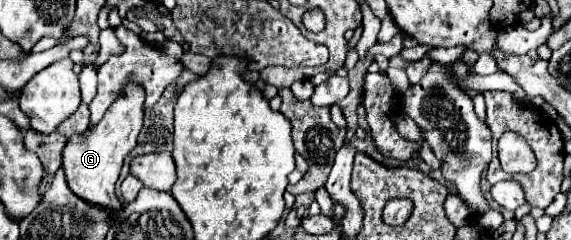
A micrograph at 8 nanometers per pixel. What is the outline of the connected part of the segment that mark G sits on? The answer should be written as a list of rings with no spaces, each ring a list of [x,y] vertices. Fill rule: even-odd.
[[[125,84],[125,92],[117,96],[117,100],[109,106],[99,124],[67,140],[63,148],[63,170],[69,188],[77,196],[103,208],[121,208],[115,196],[115,182],[119,178],[125,156],[135,148],[137,136],[143,128],[143,102],[145,90],[141,88],[141,84]]]

